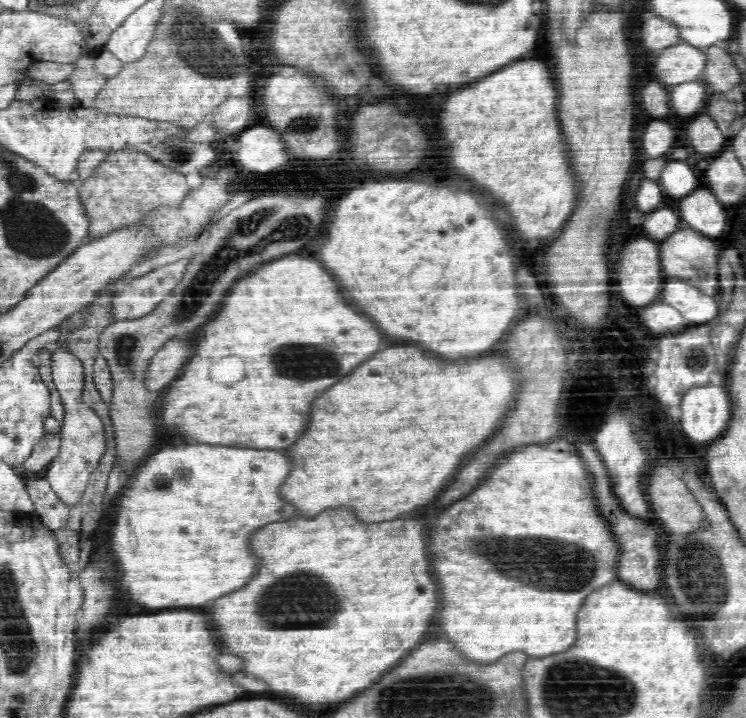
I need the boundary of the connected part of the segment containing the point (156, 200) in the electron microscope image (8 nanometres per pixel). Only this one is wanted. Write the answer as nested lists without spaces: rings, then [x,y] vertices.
[[[109,151],[109,160],[94,176],[79,181],[79,190],[86,211],[92,217],[90,236],[85,242],[107,233],[120,225],[137,221],[142,213],[157,204],[176,204],[190,190],[185,176],[164,168],[149,156],[138,151]]]

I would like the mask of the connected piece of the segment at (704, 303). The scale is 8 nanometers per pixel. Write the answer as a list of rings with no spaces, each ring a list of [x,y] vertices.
[[[668,278],[668,288],[662,292],[662,300],[682,312],[688,322],[704,324],[715,320],[720,312],[720,306],[714,298],[678,278]]]

